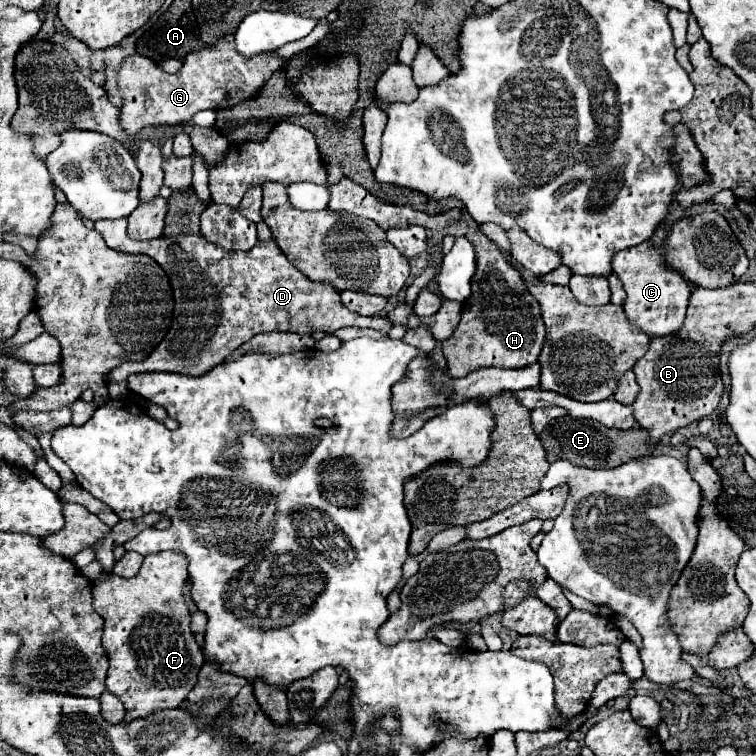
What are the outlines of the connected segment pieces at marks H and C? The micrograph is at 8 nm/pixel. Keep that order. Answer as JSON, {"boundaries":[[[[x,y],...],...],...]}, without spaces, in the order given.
{"boundaries":[[[[471,227],[465,235],[477,251],[477,273],[473,281],[471,301],[463,303],[463,319],[453,337],[443,341],[443,355],[451,377],[465,377],[483,367],[521,369],[537,363],[545,341],[545,325],[535,297],[527,291],[515,269],[509,269],[499,247],[479,229]]],[[[639,243],[635,247],[617,251],[611,259],[613,273],[621,279],[623,289],[627,293],[627,299],[623,303],[625,315],[639,331],[653,337],[665,337],[673,335],[681,329],[689,305],[689,283],[681,277],[671,273],[661,259],[661,251],[655,249],[651,243]]]]}

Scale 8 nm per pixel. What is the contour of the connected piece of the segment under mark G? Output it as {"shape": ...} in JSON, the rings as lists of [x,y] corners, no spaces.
{"shape":[[[233,37],[225,41],[189,53],[179,73],[169,75],[159,65],[143,55],[131,55],[115,69],[117,87],[121,91],[123,105],[119,109],[119,123],[127,135],[137,135],[147,125],[175,125],[191,121],[201,109],[225,109],[253,97],[259,87],[281,67],[281,59],[273,53],[261,53],[259,57],[243,57],[235,53]]]}

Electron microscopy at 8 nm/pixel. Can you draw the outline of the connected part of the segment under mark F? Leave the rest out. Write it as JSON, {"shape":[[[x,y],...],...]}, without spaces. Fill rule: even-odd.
{"shape":[[[161,551],[147,555],[135,577],[125,579],[111,573],[93,585],[93,607],[105,619],[103,647],[109,657],[107,691],[123,701],[127,709],[125,721],[145,717],[145,713],[151,713],[155,709],[179,707],[197,683],[197,673],[203,667],[205,657],[203,647],[197,643],[191,631],[191,611],[187,609],[183,595],[187,579],[187,557],[177,551]]]}

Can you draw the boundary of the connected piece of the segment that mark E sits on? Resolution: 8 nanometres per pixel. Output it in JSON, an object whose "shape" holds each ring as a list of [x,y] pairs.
{"shape":[[[569,415],[565,417],[557,417],[553,419],[543,433],[539,435],[541,445],[545,447],[547,453],[547,461],[553,463],[557,459],[565,459],[571,461],[573,465],[581,465],[581,467],[593,467],[593,469],[603,469],[603,467],[619,467],[625,461],[633,459],[633,457],[643,457],[643,455],[651,455],[655,445],[647,445],[645,443],[645,433],[643,429],[609,429],[597,421],[591,419],[571,419]]]}

